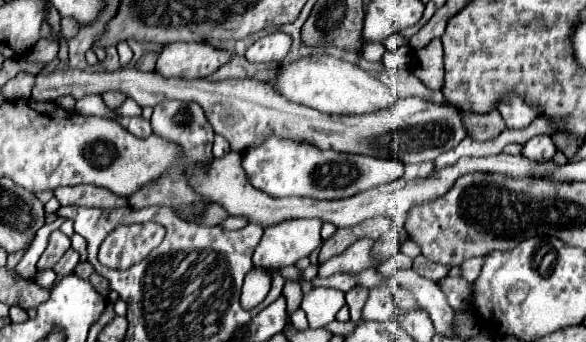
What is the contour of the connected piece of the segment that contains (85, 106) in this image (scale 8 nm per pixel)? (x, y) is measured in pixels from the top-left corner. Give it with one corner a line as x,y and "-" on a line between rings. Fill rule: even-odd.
98,94
92,96
84,96
80,98
80,102
76,102
76,112
78,114
92,114
92,116
106,116
106,118
116,118
114,112
110,108
104,106
102,98

